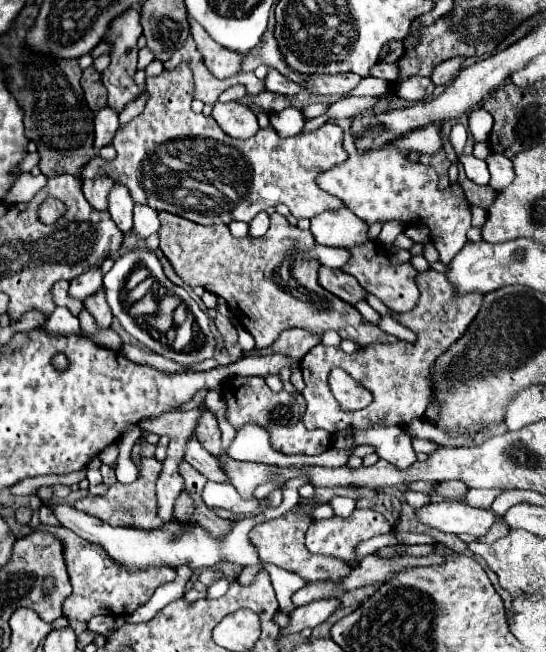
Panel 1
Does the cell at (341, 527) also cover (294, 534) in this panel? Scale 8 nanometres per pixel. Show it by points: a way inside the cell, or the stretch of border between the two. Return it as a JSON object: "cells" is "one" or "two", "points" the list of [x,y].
{"cells":"two","points":[[314,521],[305,535],[305,545],[308,547],[308,550],[316,554],[341,558],[343,561],[353,565]]}

